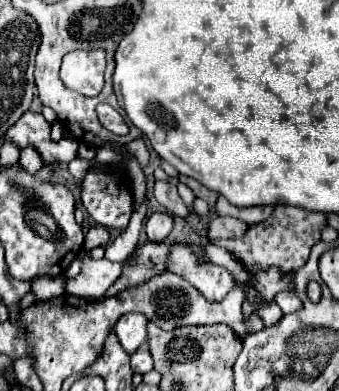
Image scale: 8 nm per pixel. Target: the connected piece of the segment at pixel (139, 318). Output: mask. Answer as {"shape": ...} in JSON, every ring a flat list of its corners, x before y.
{"shape":[[124,314,116,326,114,326,114,332,122,344,122,348,128,352,128,354,134,354,144,342,146,342,146,324,148,320,144,318,144,314]]}

